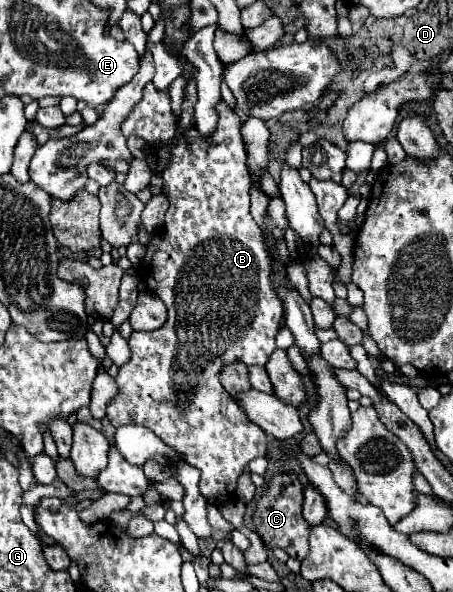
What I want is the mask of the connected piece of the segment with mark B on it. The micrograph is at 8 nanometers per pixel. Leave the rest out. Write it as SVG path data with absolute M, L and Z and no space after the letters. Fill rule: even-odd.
M220 102L218 104L218 114L220 114L220 120L218 120L218 130L214 134L214 138L208 138L208 140L202 140L194 130L186 130L182 140L170 148L170 166L162 172L162 178L164 178L164 194L170 198L170 210L166 212L166 224L164 228L154 236L152 244L146 248L146 256L138 268L138 276L140 280L146 284L146 288L150 292L156 292L168 306L168 320L162 328L154 330L154 332L132 332L130 336L130 350L132 350L132 358L130 362L122 364L118 368L118 376L116 376L116 384L118 384L118 394L108 402L108 420L112 422L114 428L120 428L120 426L126 426L126 424L140 424L140 426L146 426L148 430L152 430L158 438L162 438L164 444L168 444L170 448L174 448L180 456L182 456L182 462L198 468L202 472L200 476L200 494L214 506L222 506L230 500L236 498L236 482L238 482L238 476L242 474L242 468L252 460L252 458L258 458L258 456L264 456L266 454L266 434L262 430L258 430L258 426L254 426L252 422L246 422L246 416L242 414L242 410L238 410L234 398L230 398L230 394L226 394L226 390L222 388L220 384L220 378L218 378L218 370L222 370L222 362L244 362L246 366L252 366L252 364L266 364L270 354L274 352L276 348L276 334L280 330L280 320L282 320L282 300L276 296L274 292L274 286L270 282L270 276L272 276L272 270L274 270L274 260L264 244L264 236L262 236L262 230L260 226L254 222L252 214L250 214L250 174L248 174L248 168L246 168L246 148L244 148L244 142L242 142L242 134L240 134L240 126L242 126L242 120L238 114L234 114L226 102ZM186 134L190 134L190 140L192 140L192 146L186 146L184 138Z

